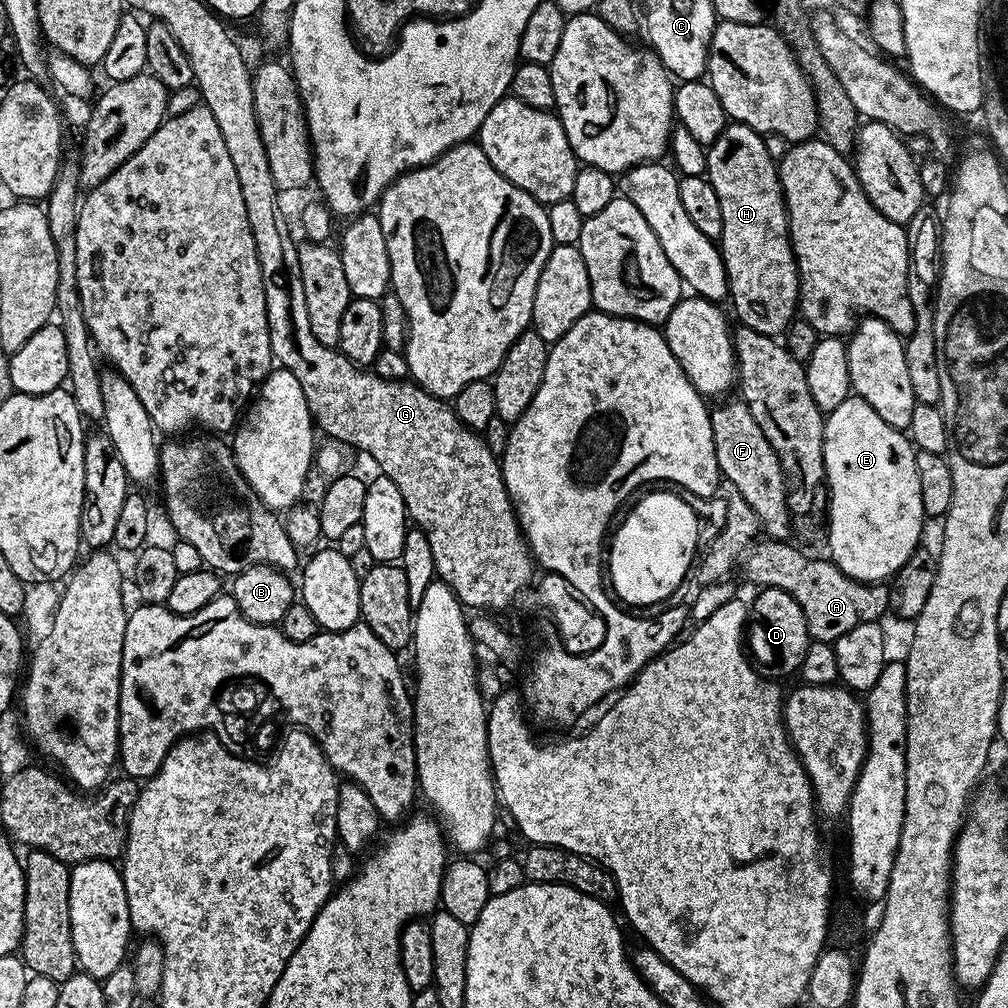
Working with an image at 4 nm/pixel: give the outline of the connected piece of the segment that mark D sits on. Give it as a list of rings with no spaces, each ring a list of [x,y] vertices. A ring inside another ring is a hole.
[[[760,588],[757,596],[750,600],[750,611],[746,625],[746,648],[757,672],[765,678],[780,678],[797,671],[806,658],[810,643],[806,618],[802,606],[781,588]]]

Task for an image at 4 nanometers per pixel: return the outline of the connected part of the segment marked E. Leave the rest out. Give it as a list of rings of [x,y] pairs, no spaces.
[[[849,394],[846,402],[838,406],[830,413],[827,413],[824,422],[824,469],[826,470],[826,480],[828,481],[828,514],[826,517],[826,545],[832,553],[830,559],[836,567],[840,568],[850,578],[863,580],[865,582],[884,582],[895,576],[896,571],[903,566],[906,558],[914,554],[916,549],[921,547],[920,535],[924,532],[926,517],[922,506],[922,486],[918,486],[918,466],[916,465],[917,449],[911,439],[901,429],[890,426],[878,418],[878,410],[870,406],[860,396]]]

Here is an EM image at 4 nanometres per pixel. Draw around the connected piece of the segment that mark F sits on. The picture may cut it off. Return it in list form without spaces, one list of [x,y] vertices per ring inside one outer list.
[[[739,398],[727,400],[720,402],[725,402],[725,404],[720,404],[717,408],[713,407],[710,412],[714,450],[723,479],[738,488],[742,498],[749,504],[750,510],[757,516],[759,527],[765,537],[787,541],[792,527],[792,516],[788,513],[788,486],[784,483],[784,471],[778,462],[778,454],[774,454],[770,442],[766,442],[766,434],[762,434],[762,426],[758,426],[758,422],[754,422],[754,414],[750,414],[750,410],[744,405],[743,400]]]

